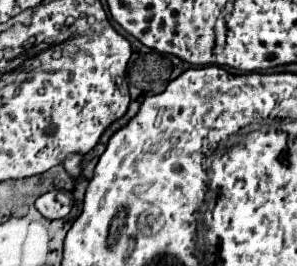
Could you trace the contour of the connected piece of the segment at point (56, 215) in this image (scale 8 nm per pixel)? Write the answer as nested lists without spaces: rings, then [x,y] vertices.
[[[49,191],[49,193],[41,195],[41,197],[35,201],[37,211],[39,211],[43,217],[47,217],[47,219],[63,219],[63,217],[67,217],[69,211],[71,211],[71,207],[61,205],[61,203],[55,199],[55,195],[57,195],[57,191]]]

